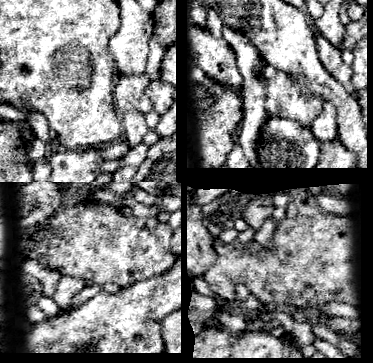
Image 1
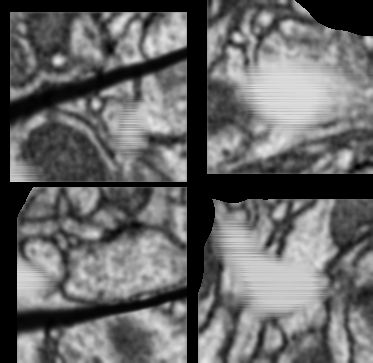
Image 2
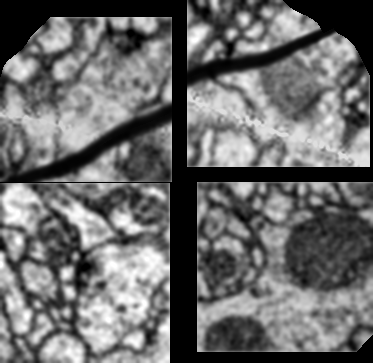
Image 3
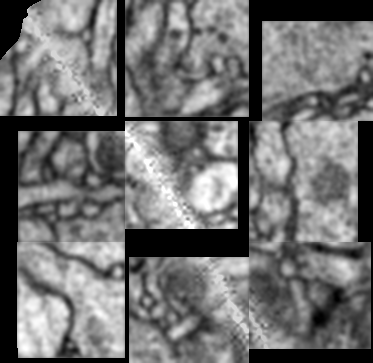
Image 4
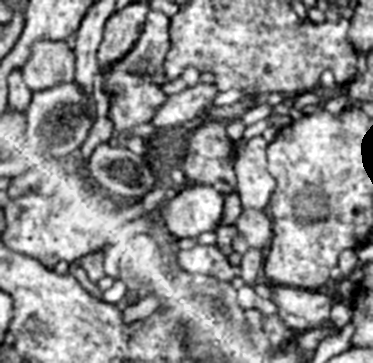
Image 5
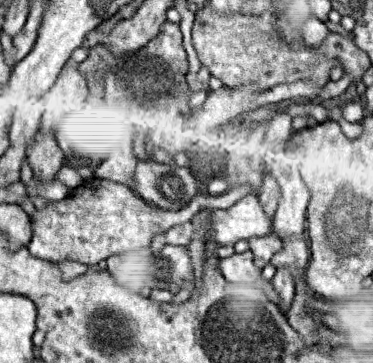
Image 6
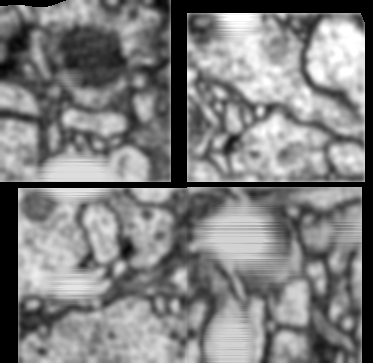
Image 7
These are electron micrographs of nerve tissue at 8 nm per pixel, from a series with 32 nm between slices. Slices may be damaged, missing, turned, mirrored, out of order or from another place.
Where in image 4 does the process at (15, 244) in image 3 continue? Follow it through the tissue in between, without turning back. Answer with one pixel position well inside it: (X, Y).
(48, 108)

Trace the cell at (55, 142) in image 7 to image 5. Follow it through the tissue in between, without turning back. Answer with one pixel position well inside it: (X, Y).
(252, 262)

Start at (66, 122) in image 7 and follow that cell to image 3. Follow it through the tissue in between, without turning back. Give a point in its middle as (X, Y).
(279, 205)

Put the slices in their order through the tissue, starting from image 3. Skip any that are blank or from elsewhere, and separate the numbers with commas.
3, 6, 2, 1, 5, 4, 7

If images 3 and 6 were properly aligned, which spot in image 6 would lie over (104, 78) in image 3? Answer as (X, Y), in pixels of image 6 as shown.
(245, 39)

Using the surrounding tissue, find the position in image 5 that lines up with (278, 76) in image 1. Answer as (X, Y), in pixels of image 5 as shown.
(63, 46)

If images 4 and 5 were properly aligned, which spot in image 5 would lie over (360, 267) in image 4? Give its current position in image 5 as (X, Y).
(317, 305)

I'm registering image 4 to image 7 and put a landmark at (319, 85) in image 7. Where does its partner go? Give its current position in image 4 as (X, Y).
(57, 294)

